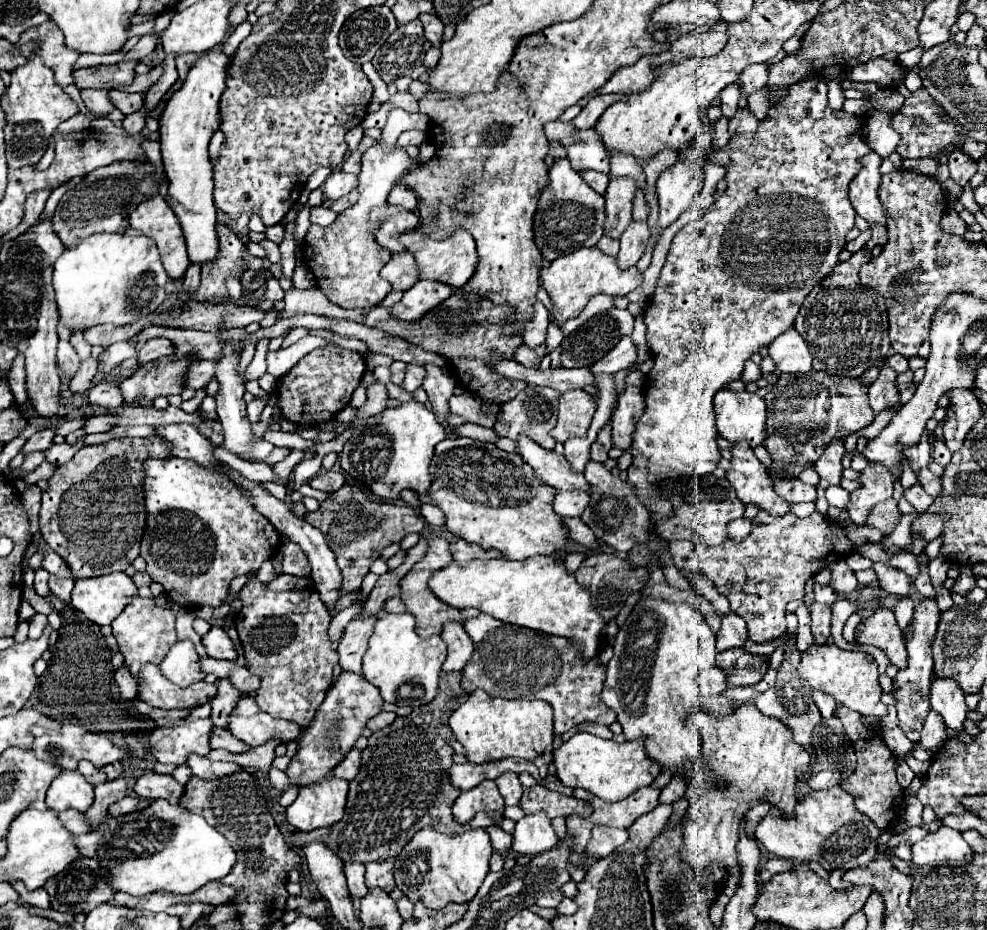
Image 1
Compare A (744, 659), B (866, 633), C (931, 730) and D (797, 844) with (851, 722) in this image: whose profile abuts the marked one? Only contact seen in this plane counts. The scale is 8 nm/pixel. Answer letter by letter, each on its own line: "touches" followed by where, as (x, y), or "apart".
A: apart
B: apart
C: apart
D: touches (859, 810)

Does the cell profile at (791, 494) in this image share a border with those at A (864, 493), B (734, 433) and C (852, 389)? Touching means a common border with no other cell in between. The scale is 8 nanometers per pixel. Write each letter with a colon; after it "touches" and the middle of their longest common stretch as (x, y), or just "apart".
A: apart
B: apart
C: touches (784, 477)

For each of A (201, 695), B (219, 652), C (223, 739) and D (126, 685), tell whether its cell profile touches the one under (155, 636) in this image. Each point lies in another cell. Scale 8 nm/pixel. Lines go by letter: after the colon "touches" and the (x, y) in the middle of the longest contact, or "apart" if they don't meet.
A: touches (143, 663)
B: apart
C: apart
D: touches (129, 670)

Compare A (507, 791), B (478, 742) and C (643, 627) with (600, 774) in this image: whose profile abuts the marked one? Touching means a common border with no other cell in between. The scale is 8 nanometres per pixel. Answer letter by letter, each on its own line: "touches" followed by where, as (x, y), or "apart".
A: apart
B: touches (551, 755)
C: touches (638, 738)

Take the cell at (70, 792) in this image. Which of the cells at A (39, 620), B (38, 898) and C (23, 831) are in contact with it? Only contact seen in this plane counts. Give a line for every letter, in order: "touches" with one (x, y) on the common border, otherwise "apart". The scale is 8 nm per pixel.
A: apart
B: apart
C: touches (53, 809)

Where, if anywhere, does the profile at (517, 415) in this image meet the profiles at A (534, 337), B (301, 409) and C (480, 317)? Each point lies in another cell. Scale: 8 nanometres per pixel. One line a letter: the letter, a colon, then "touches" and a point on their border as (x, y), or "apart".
A: apart
B: apart
C: touches (514, 396)

